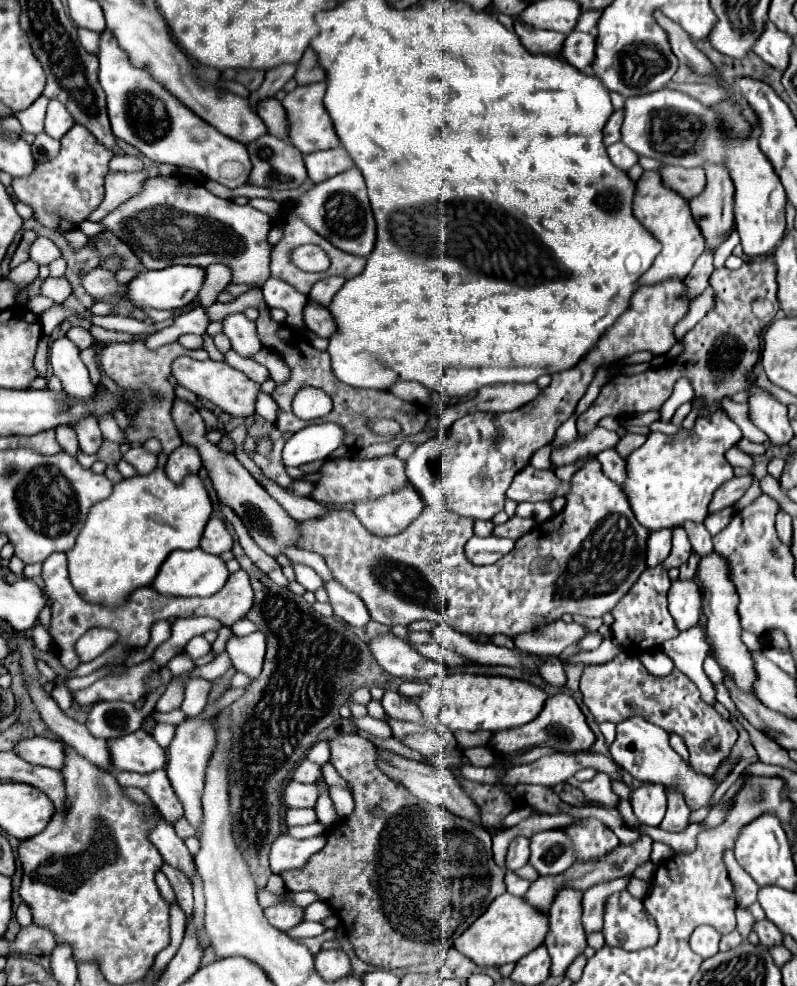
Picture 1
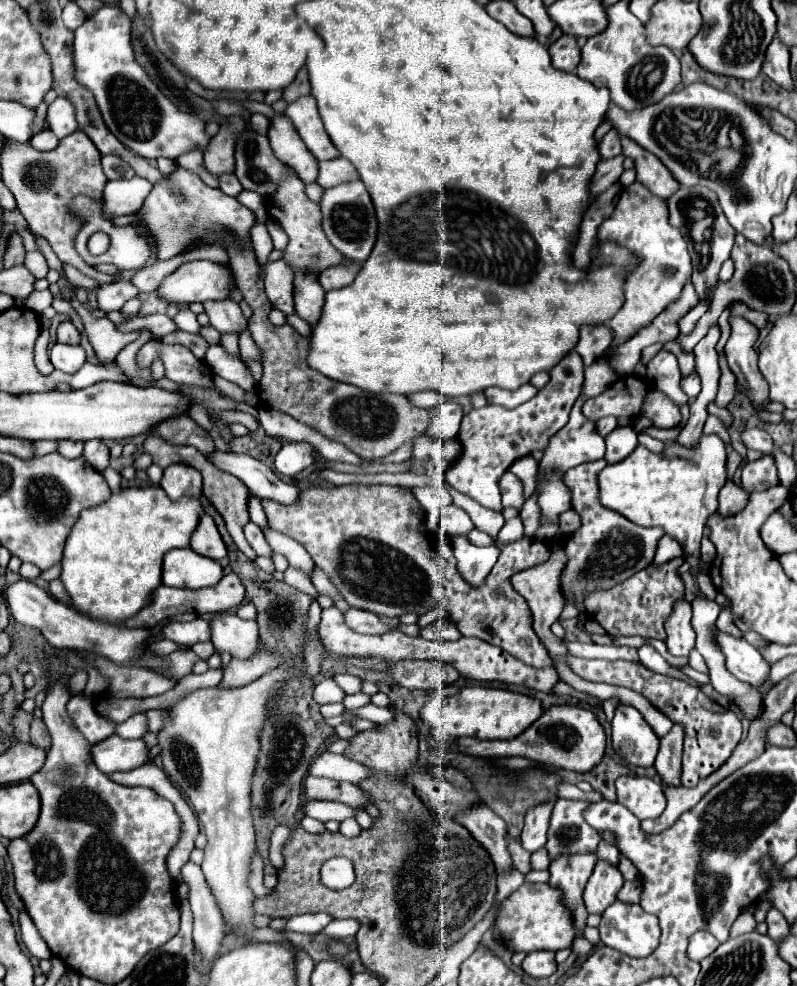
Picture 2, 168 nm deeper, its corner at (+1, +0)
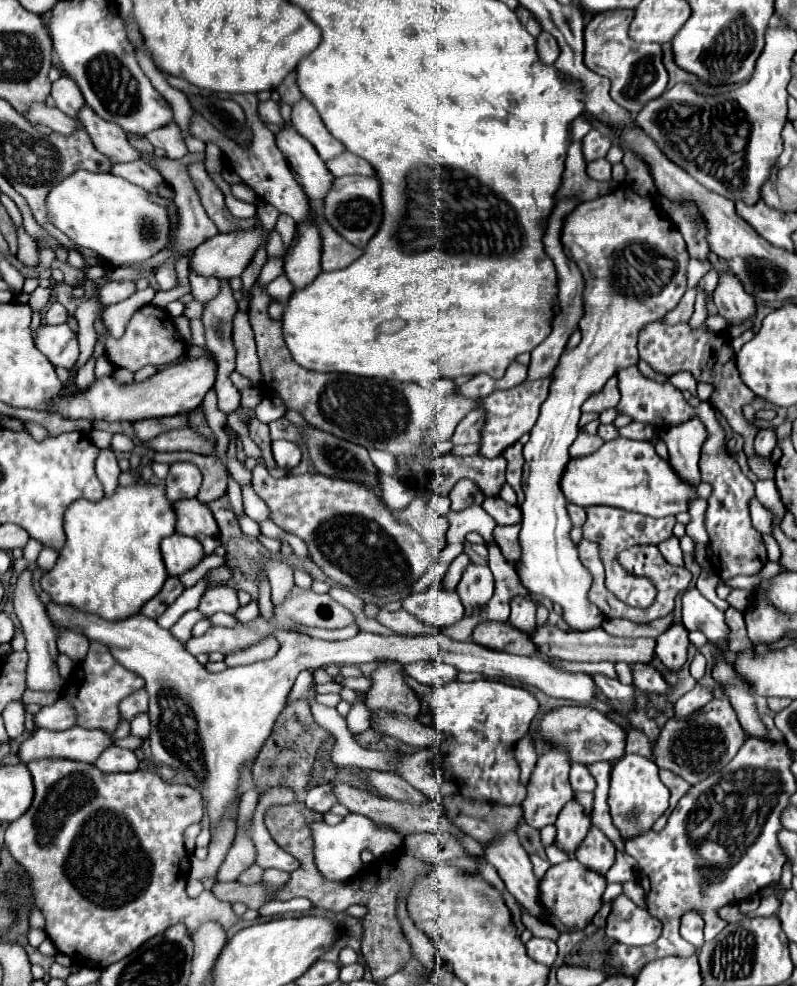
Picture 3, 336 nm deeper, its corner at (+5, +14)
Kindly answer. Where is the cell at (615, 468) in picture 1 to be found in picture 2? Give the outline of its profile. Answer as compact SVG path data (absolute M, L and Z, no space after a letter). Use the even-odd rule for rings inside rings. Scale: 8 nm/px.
M633 424L627 426L617 426L607 438L607 452L605 452L605 460L607 464L615 464L621 462L623 458L627 458L635 446L637 446L637 432L633 428Z

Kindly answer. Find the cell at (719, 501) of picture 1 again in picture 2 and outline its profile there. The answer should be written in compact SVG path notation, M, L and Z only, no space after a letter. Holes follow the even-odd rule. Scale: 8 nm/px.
M763 456L755 462L747 462L741 474L741 488L747 492L755 490L767 490L771 486L779 484L775 460L771 456Z

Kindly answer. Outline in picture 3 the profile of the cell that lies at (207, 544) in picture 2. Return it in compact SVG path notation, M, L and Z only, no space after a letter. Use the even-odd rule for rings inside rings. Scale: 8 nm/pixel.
M197 498L173 502L173 510L177 516L175 532L193 536L201 542L205 556L213 554L213 550L221 544L217 522L209 510L209 506L201 504Z

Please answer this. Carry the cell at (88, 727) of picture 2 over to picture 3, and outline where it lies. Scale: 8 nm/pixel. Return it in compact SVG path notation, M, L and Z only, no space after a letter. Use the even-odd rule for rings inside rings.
M57 700L51 706L43 706L35 716L33 722L37 728L47 728L47 730L67 730L75 726L75 712L67 702Z

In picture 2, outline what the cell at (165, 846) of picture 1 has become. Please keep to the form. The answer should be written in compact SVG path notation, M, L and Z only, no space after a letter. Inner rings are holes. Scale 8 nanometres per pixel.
M187 862L181 868L181 876L183 876L183 882L189 886L189 902L191 902L191 910L195 916L193 940L205 956L205 968L209 968L225 936L223 918L215 904L215 898L211 896L211 890L207 886L207 880L201 868L193 862Z

